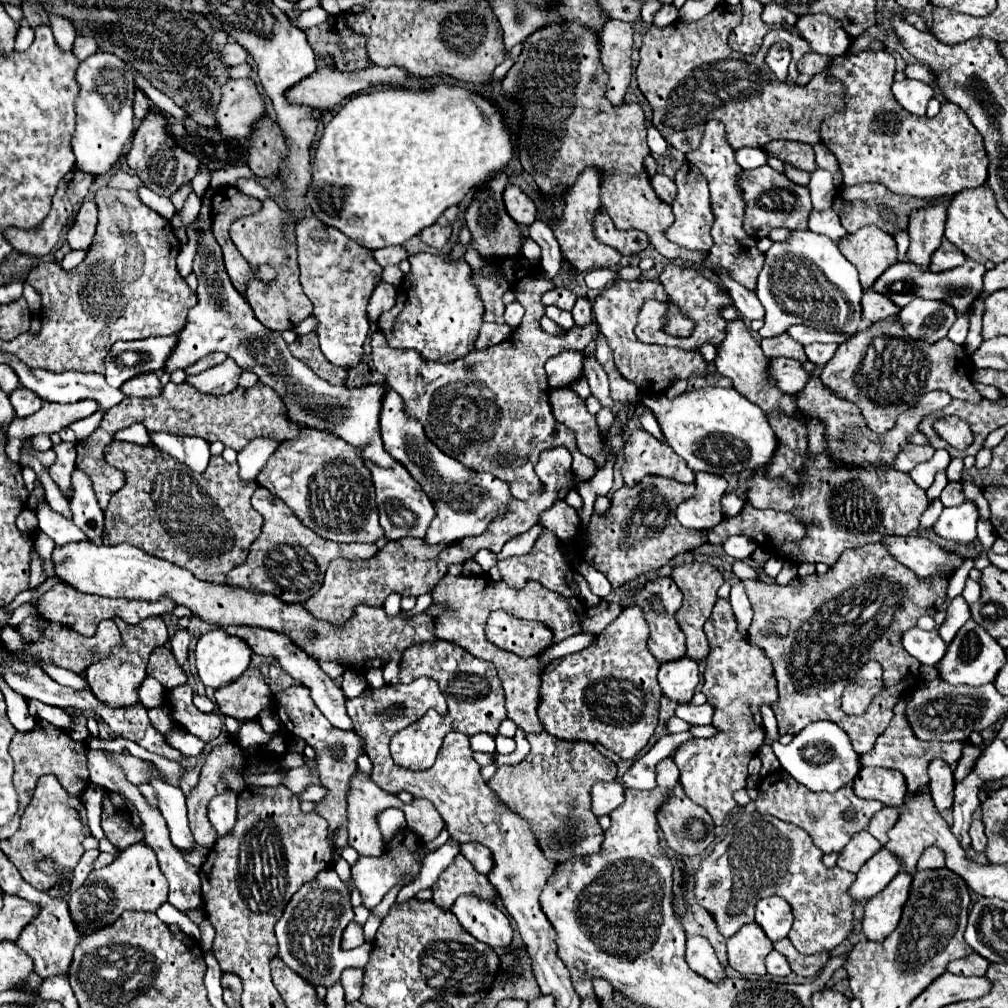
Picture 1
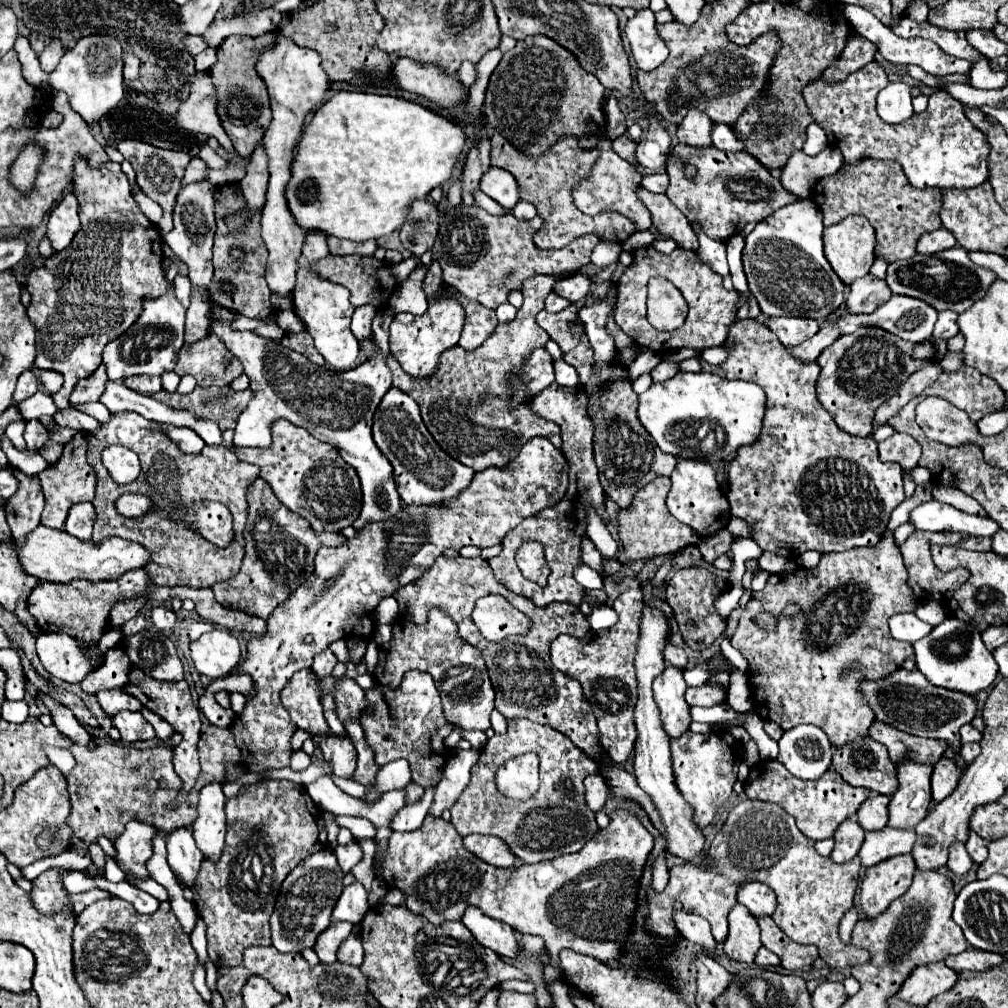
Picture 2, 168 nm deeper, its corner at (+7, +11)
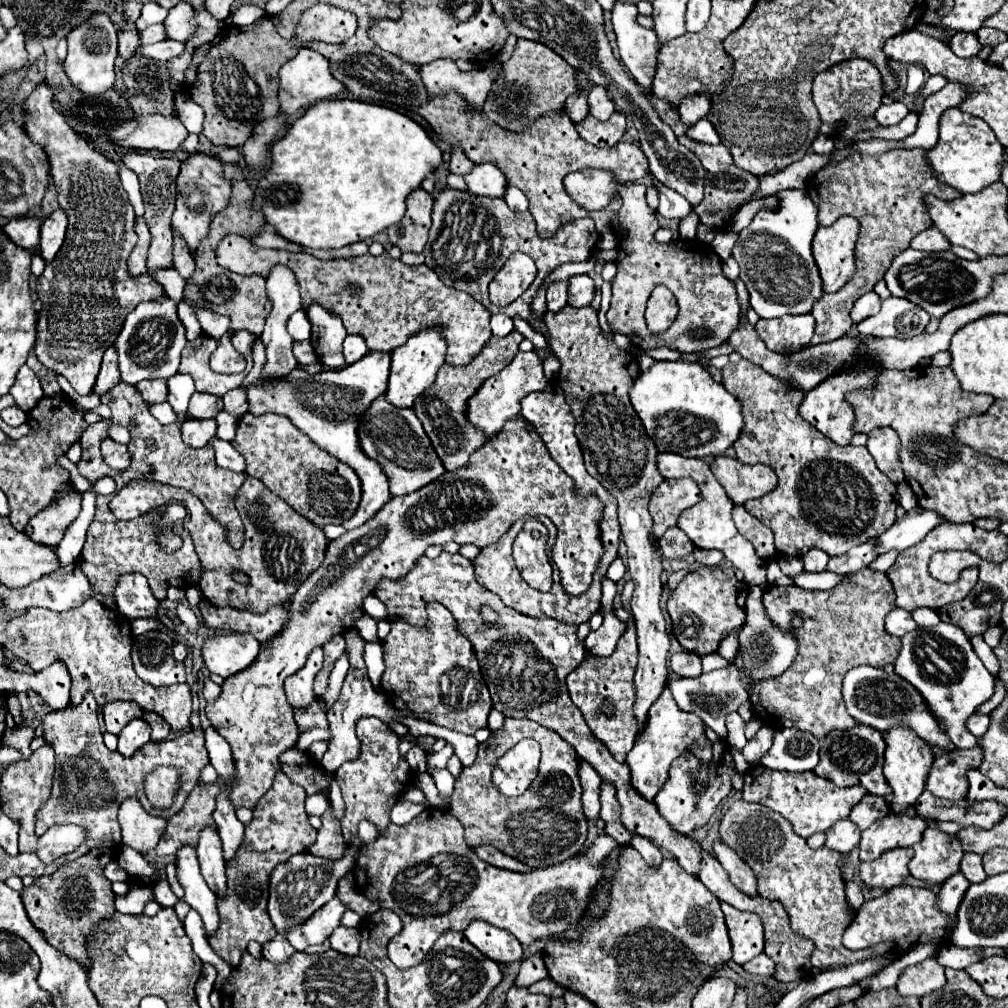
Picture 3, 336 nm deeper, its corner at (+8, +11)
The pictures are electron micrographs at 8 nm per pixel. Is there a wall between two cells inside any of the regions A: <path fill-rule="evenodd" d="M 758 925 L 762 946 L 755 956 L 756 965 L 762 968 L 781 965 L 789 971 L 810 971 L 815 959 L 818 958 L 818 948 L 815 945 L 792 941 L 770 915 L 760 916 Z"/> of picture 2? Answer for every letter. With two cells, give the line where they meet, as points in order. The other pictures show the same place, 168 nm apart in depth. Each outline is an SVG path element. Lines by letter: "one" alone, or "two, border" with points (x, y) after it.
A: two, border (761, 946), (768, 948), (779, 959), (780, 964)

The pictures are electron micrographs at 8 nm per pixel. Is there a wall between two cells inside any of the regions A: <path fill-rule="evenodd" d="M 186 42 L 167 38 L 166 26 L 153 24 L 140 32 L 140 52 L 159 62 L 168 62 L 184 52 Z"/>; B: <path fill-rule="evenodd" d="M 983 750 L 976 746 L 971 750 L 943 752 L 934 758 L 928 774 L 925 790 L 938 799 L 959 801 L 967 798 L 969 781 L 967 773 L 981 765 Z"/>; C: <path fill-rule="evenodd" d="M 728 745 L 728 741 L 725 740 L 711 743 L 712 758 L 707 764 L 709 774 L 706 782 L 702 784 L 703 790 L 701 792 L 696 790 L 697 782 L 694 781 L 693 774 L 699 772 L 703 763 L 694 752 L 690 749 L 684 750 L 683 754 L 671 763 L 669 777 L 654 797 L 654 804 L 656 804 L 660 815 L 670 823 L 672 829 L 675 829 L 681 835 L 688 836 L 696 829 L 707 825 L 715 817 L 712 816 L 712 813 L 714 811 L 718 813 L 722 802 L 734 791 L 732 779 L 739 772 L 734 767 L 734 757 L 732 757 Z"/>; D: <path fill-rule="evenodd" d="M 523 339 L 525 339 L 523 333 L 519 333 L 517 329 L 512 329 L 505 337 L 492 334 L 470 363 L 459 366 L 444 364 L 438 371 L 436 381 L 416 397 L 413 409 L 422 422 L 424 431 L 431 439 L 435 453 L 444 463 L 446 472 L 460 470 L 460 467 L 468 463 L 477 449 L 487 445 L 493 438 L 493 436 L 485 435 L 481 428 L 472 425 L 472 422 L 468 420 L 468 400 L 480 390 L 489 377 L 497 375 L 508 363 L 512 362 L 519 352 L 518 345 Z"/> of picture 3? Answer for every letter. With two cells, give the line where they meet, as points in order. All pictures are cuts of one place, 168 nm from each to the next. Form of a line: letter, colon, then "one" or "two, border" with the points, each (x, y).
A: two, border (167, 38), (154, 43), (140, 45)
B: one
C: one
D: one

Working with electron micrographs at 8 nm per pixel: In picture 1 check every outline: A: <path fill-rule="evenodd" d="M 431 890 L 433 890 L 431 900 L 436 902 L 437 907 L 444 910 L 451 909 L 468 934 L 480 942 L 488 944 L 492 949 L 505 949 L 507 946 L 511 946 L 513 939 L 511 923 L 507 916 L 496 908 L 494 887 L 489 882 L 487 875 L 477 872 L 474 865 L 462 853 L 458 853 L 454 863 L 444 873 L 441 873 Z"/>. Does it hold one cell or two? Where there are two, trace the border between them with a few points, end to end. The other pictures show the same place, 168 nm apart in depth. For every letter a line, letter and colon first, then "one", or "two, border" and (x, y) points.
A: two, border (493, 901), (476, 896), (473, 893), (464, 893), (453, 902), (451, 908)

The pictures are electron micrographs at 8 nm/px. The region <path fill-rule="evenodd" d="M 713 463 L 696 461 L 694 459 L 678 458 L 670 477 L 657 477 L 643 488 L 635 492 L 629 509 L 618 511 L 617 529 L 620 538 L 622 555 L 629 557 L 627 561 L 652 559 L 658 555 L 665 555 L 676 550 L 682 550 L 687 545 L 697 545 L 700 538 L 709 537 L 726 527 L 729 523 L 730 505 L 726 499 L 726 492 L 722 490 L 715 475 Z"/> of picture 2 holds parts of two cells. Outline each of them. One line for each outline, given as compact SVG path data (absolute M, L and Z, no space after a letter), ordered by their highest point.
M678 458L673 473L670 475L672 484L666 498L667 506L674 519L690 527L697 536L709 537L726 527L729 523L730 505L726 492L722 490L715 475L713 463L696 461L694 459Z
M657 477L643 488L635 492L629 509L618 511L617 529L620 538L622 555L629 557L627 561L652 559L658 555L665 555L676 550L682 550L687 545L697 545L700 537L673 518L670 514L666 498L672 481L670 477Z

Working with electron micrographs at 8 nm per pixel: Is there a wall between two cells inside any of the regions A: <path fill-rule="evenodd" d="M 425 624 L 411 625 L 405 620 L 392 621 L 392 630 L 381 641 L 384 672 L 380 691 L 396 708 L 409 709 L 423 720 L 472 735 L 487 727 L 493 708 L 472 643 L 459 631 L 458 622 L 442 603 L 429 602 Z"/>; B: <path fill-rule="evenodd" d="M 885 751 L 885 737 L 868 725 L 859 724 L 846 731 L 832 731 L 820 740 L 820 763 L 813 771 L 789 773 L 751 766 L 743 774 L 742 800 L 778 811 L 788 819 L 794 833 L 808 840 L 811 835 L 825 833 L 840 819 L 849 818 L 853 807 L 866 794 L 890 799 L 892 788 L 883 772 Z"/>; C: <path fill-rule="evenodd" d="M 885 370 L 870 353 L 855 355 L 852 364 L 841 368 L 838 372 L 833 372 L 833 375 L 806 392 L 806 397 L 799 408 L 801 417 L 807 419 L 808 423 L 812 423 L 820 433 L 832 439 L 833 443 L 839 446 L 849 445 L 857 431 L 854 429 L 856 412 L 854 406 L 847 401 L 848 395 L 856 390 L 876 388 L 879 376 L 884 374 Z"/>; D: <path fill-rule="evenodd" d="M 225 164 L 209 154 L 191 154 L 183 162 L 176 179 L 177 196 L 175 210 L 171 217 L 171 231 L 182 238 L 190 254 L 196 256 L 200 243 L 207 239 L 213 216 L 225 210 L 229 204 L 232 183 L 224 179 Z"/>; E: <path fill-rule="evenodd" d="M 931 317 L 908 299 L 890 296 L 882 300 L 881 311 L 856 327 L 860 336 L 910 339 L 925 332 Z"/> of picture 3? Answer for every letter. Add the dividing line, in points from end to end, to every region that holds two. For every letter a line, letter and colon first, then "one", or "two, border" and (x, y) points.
A: one
B: two, border (813, 769), (820, 776), (824, 776), (842, 787), (858, 785), (862, 786), (868, 793)
C: one
D: one
E: one

